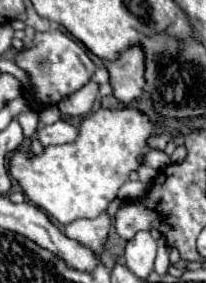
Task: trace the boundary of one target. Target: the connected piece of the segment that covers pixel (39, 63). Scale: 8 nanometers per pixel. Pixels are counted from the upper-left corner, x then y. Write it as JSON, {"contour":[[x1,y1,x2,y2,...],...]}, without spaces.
{"contour":[[61,30,37,32,33,42,35,42,33,48,29,48,17,56,17,66,29,74,33,100,37,102,35,108,39,108,39,110,49,104,57,104,65,96,73,94,81,86,85,86,89,82,91,74,95,72,95,64,87,56,85,48]]}

